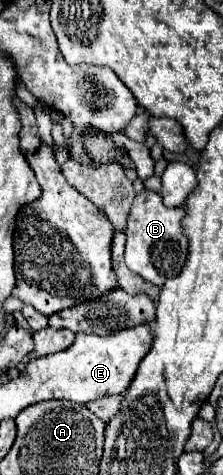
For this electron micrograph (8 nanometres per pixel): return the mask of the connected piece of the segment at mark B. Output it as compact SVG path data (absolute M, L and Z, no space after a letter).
M142 191L134 197L128 227L126 227L126 265L132 273L144 277L146 281L162 287L166 279L176 277L186 261L188 239L182 235L180 221L184 219L182 207L164 207L162 197L154 191Z

